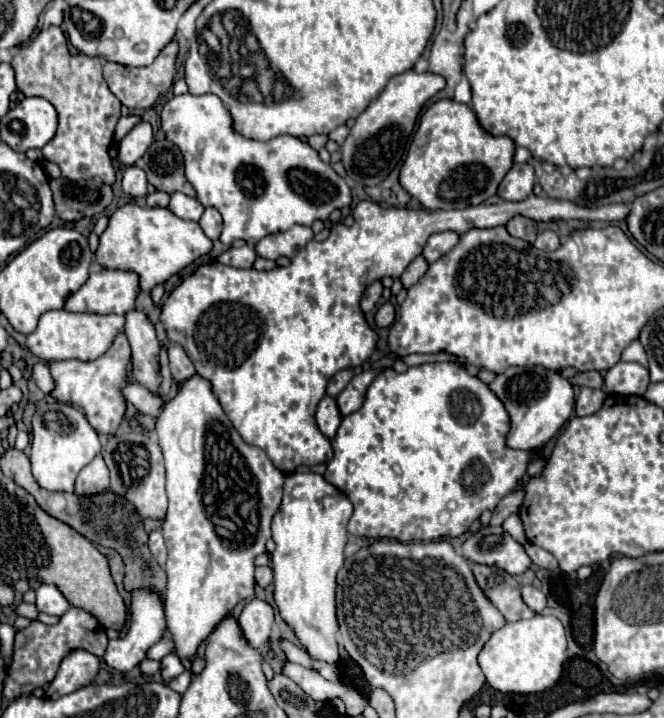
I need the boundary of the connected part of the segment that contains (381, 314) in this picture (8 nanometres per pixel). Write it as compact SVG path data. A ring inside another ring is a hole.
M386 302L386 304L382 304L380 310L376 312L376 326L378 326L378 328L386 328L386 326L390 326L390 324L394 322L394 318L396 318L394 306L392 306L390 302Z

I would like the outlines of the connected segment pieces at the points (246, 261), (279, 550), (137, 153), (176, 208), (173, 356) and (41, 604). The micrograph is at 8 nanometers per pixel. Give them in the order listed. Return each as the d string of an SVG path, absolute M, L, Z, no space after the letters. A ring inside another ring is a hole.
M242 246L242 248L230 248L226 250L218 262L226 264L226 266L234 266L234 268L252 268L256 260L256 250L252 246Z
M294 472L286 476L284 496L280 510L272 520L272 538L276 542L276 550L272 552L272 570L274 570L274 600L282 618L296 630L296 636L306 646L308 654L316 660L338 662L338 644L336 644L336 574L344 564L344 546L346 546L346 524L352 516L352 502L344 492L340 492L334 484L326 482L322 474L314 472Z
M140 120L140 124L136 124L124 136L124 140L120 140L120 146L118 146L120 162L126 164L126 166L132 166L138 158L142 158L142 154L148 150L152 140L154 140L154 134L152 134L150 122Z
M174 192L172 194L172 200L170 200L170 206L168 206L178 218L184 218L184 220L200 220L202 212L204 212L204 206L198 202L198 198L190 198L182 192Z
M170 344L170 348L168 348L168 358L170 358L172 378L178 382L178 390L180 390L180 386L182 386L188 378L192 378L192 376L196 374L196 370L194 370L188 354L184 352L184 348L178 346L178 344Z
M40 584L40 588L36 590L36 606L40 612L46 614L54 614L54 616L62 616L68 608L70 602L64 598L64 594L52 586L52 584Z

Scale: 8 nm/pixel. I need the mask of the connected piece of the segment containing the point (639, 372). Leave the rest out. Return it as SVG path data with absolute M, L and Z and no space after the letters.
M618 362L604 376L604 390L610 394L642 396L648 384L648 370L638 362Z

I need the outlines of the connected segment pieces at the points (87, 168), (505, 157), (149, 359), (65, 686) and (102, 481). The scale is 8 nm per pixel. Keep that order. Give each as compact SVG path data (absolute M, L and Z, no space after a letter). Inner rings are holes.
M48 26L38 36L22 46L14 58L16 88L26 97L46 98L60 114L60 134L56 134L44 148L46 160L60 166L68 180L88 180L100 176L106 184L114 182L114 168L108 156L108 146L114 136L114 126L120 118L120 100L110 92L102 78L102 58L72 54L64 32L58 26Z
M438 100L422 116L406 162L400 170L402 188L420 200L424 208L456 210L482 204L496 194L500 180L514 164L514 140L484 132L468 104Z
M140 310L126 312L124 332L132 346L132 378L150 390L160 390L160 344L154 324Z
M72 650L60 664L56 678L50 682L46 696L48 698L60 698L66 696L86 684L98 674L100 660L98 656L92 656L92 652L84 650Z
M96 456L90 464L86 464L76 478L76 494L98 494L110 488L108 468L102 456Z

